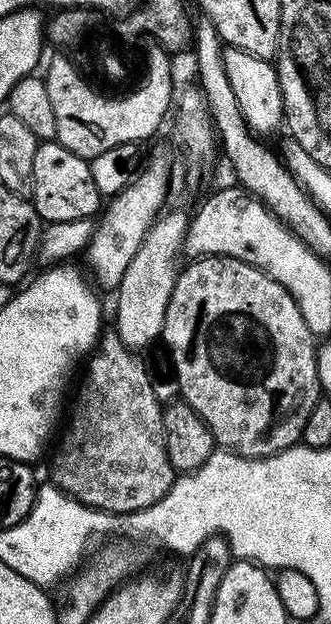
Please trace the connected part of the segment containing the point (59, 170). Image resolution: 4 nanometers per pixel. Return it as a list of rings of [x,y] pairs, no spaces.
[[[56,140],[39,141],[36,161],[32,164],[32,176],[32,201],[43,223],[94,218],[103,205],[104,195],[92,181],[89,161],[76,156],[76,152],[68,152],[68,148]]]

